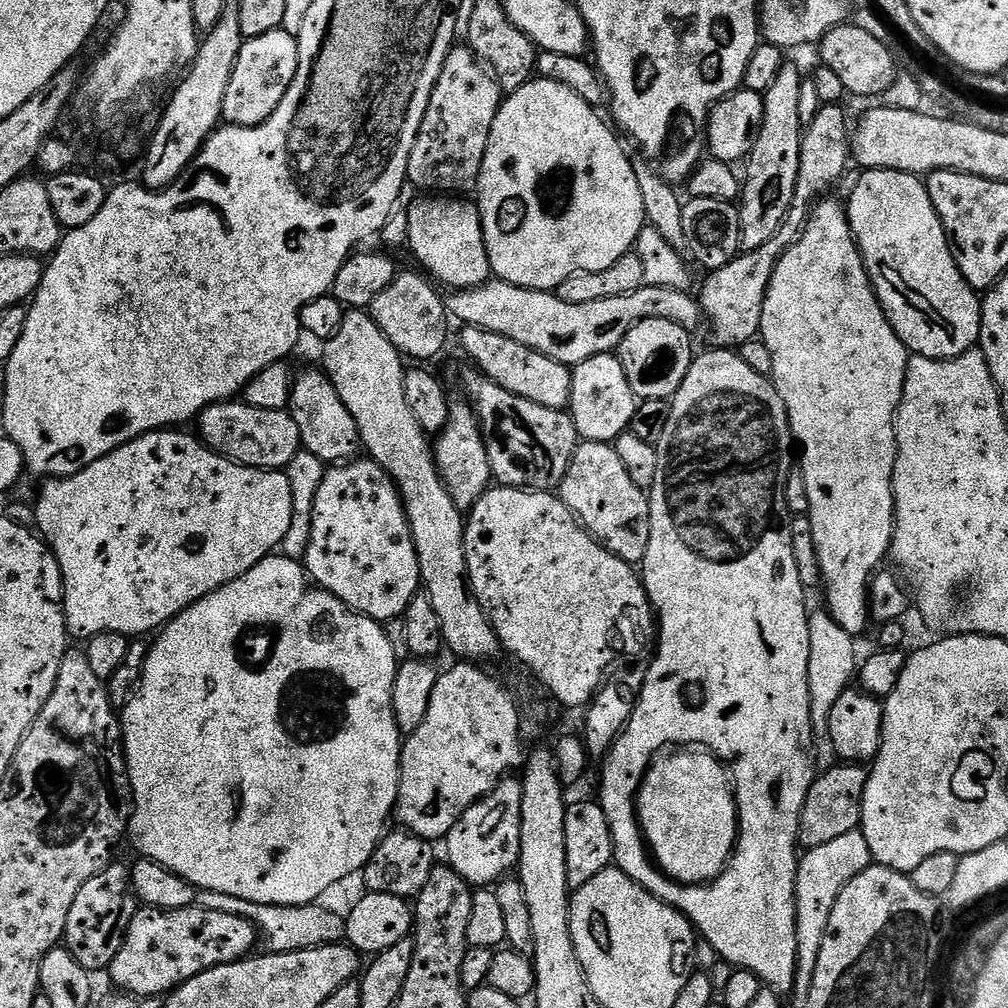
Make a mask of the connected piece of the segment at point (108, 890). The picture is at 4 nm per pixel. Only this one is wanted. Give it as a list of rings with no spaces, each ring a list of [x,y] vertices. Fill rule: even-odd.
[[[113,862],[78,890],[78,898],[74,898],[70,914],[66,914],[62,947],[90,974],[103,973],[114,958],[118,958],[118,950],[122,950],[122,942],[137,911],[138,901],[132,891],[129,865]]]

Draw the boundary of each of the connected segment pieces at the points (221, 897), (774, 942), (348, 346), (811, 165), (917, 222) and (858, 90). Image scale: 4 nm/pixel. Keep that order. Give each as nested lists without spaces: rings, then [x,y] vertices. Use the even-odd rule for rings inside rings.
[[[197,891],[195,905],[202,909],[218,910],[220,913],[246,917],[261,932],[271,952],[296,952],[298,949],[318,948],[322,945],[341,943],[347,937],[347,919],[323,904],[303,904],[301,907],[282,907],[273,904],[246,902],[233,895],[217,891]]]
[[[694,366],[686,374],[686,378],[682,382],[682,386],[672,397],[670,407],[668,409],[668,421],[666,422],[666,430],[662,430],[662,438],[657,442],[656,453],[658,454],[658,474],[654,474],[654,486],[647,493],[648,505],[650,506],[650,546],[646,550],[642,561],[642,579],[644,581],[644,589],[648,591],[648,601],[651,602],[655,615],[658,617],[658,643],[656,648],[656,661],[648,668],[648,673],[644,676],[644,685],[638,688],[636,698],[636,708],[632,711],[632,717],[628,720],[628,725],[624,728],[624,733],[614,742],[614,746],[610,749],[607,756],[603,757],[602,764],[604,769],[600,772],[600,796],[598,802],[602,806],[602,810],[606,814],[606,818],[610,822],[610,830],[612,831],[612,841],[614,842],[614,864],[626,874],[626,878],[630,878],[634,882],[638,882],[638,886],[642,886],[650,894],[654,894],[654,898],[658,898],[663,904],[669,904],[671,908],[677,908],[687,920],[692,923],[692,927],[706,942],[710,942],[710,946],[717,951],[719,959],[725,964],[733,964],[731,967],[736,970],[752,972],[760,980],[761,985],[767,986],[771,991],[777,994],[791,993],[794,986],[794,978],[796,977],[796,955],[798,954],[798,942],[796,941],[796,865],[798,863],[798,841],[800,839],[800,815],[802,814],[802,806],[806,802],[806,794],[810,790],[814,779],[814,741],[812,739],[812,707],[810,706],[810,682],[808,681],[808,671],[810,670],[810,630],[808,629],[809,613],[804,612],[804,595],[806,589],[804,583],[800,581],[800,567],[798,562],[794,562],[794,550],[792,549],[792,534],[786,530],[786,513],[788,507],[784,501],[784,487],[786,486],[786,478],[788,473],[794,468],[794,441],[792,439],[792,431],[788,425],[788,411],[782,402],[782,398],[778,394],[775,384],[769,377],[762,374],[754,374],[754,370],[743,366],[735,366],[736,368],[700,368]],[[669,746],[699,746],[701,749],[707,750],[716,757],[717,760],[723,762],[730,769],[730,779],[734,785],[734,795],[736,798],[736,814],[738,817],[738,835],[736,837],[736,847],[734,855],[728,862],[727,868],[717,880],[713,880],[711,884],[678,884],[672,880],[665,872],[661,872],[659,867],[654,863],[647,847],[644,845],[644,836],[638,831],[638,825],[633,819],[634,805],[636,803],[636,793],[640,789],[640,784],[644,780],[644,775],[648,772],[654,757],[663,753]]]
[[[364,310],[345,311],[342,326],[323,348],[322,371],[330,378],[334,390],[338,390],[338,398],[346,402],[350,418],[358,426],[363,451],[386,470],[400,492],[418,554],[420,582],[438,613],[438,622],[442,622],[445,649],[464,662],[494,659],[502,652],[500,639],[468,583],[464,549],[466,516],[454,498],[450,498],[440,477],[429,437],[418,426],[414,414],[410,414],[404,385],[406,364],[399,350]]]
[[[840,106],[821,107],[814,122],[807,124],[802,138],[802,162],[798,166],[798,186],[794,186],[794,202],[790,202],[784,225],[758,250],[741,251],[726,266],[713,268],[707,273],[704,285],[698,293],[707,323],[712,323],[712,340],[724,348],[739,349],[740,345],[757,339],[762,326],[762,306],[766,302],[766,290],[774,266],[791,244],[798,242],[818,201],[844,176],[850,164],[850,124]]]
[[[873,168],[859,174],[861,176],[846,199],[848,221],[852,227],[852,237],[860,248],[860,257],[864,259],[864,268],[872,279],[872,289],[880,299],[890,326],[909,353],[918,356],[953,360],[973,351],[980,339],[982,300],[977,289],[971,288],[958,270],[948,244],[949,229],[945,221],[938,218],[934,202],[930,202],[927,183],[910,172],[889,168]]]
[[[845,22],[828,31],[820,41],[819,63],[834,70],[834,74],[838,74],[838,79],[841,80],[849,97],[878,96],[880,98],[890,90],[898,75],[896,60],[888,48],[890,47],[887,43],[878,41],[865,30],[860,30],[853,22]]]

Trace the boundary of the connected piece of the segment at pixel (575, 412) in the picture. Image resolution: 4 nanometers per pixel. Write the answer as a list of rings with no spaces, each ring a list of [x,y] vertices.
[[[600,353],[572,368],[568,408],[576,427],[576,435],[581,441],[612,444],[623,432],[631,429],[637,403],[634,390],[630,390],[630,382],[626,378],[626,370],[622,370],[619,355]]]

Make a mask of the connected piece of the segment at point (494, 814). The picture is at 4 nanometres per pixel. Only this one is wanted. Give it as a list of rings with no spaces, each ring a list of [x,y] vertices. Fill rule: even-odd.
[[[505,778],[494,790],[487,792],[449,830],[442,847],[448,851],[447,867],[452,868],[466,883],[473,886],[495,886],[520,863],[520,831],[522,830],[522,783],[519,779]]]

